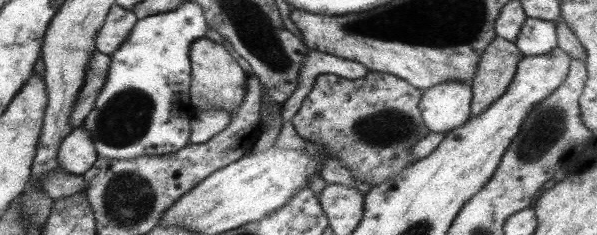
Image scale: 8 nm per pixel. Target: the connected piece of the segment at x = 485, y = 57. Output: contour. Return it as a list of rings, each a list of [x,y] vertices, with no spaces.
[[[494,36],[480,54],[473,78],[468,83],[471,86],[469,118],[502,97],[522,58],[523,55],[515,43]]]

